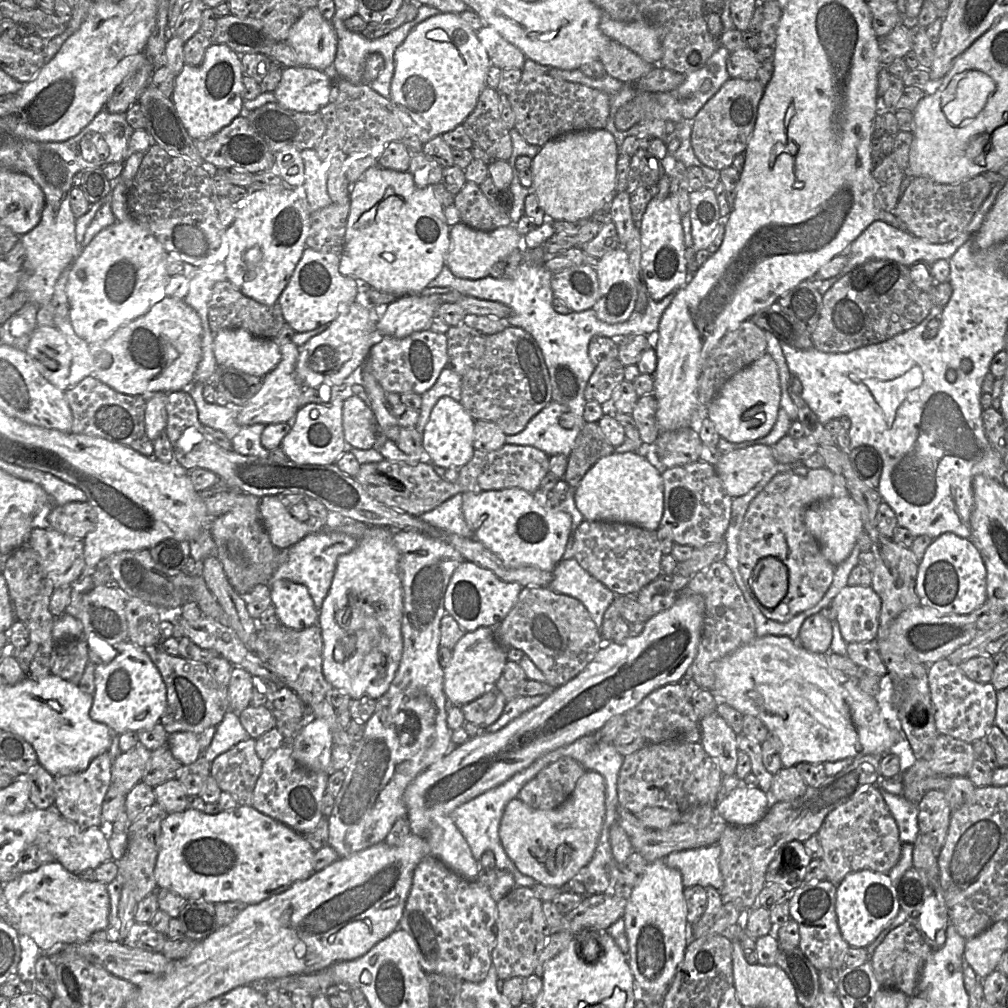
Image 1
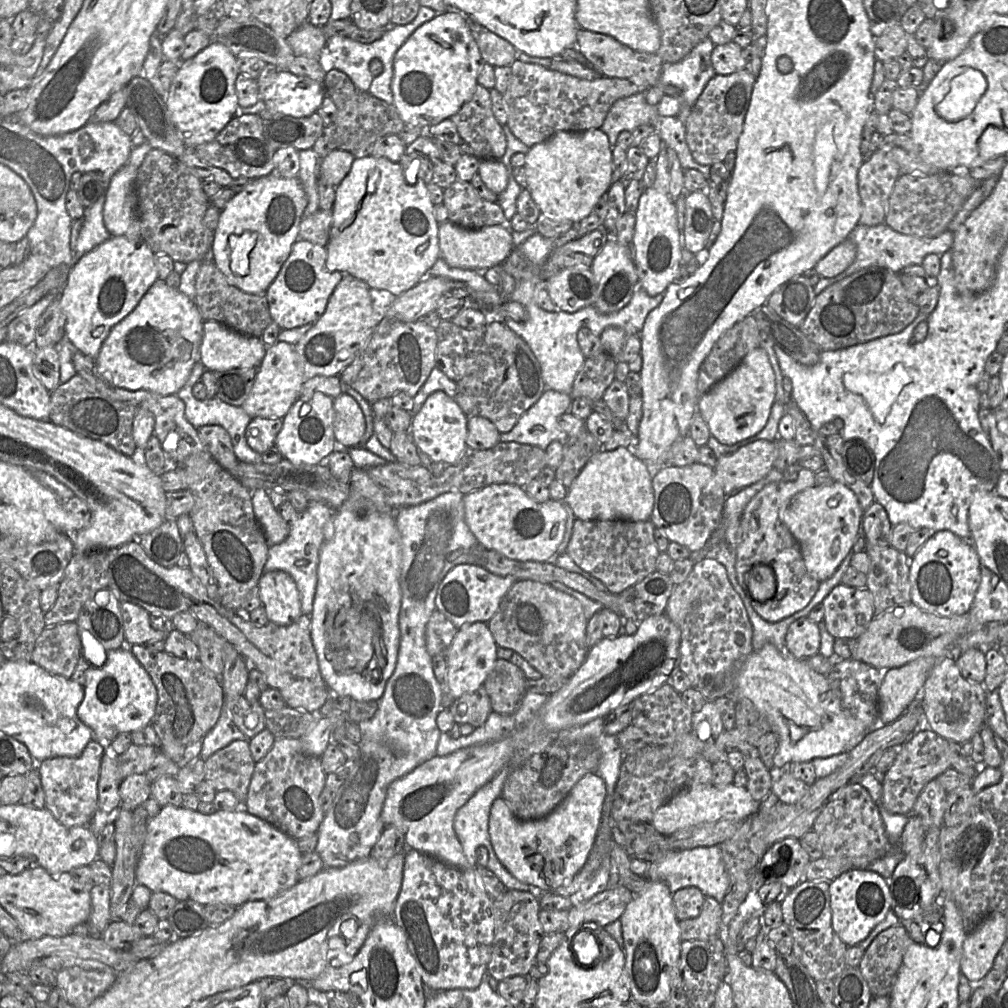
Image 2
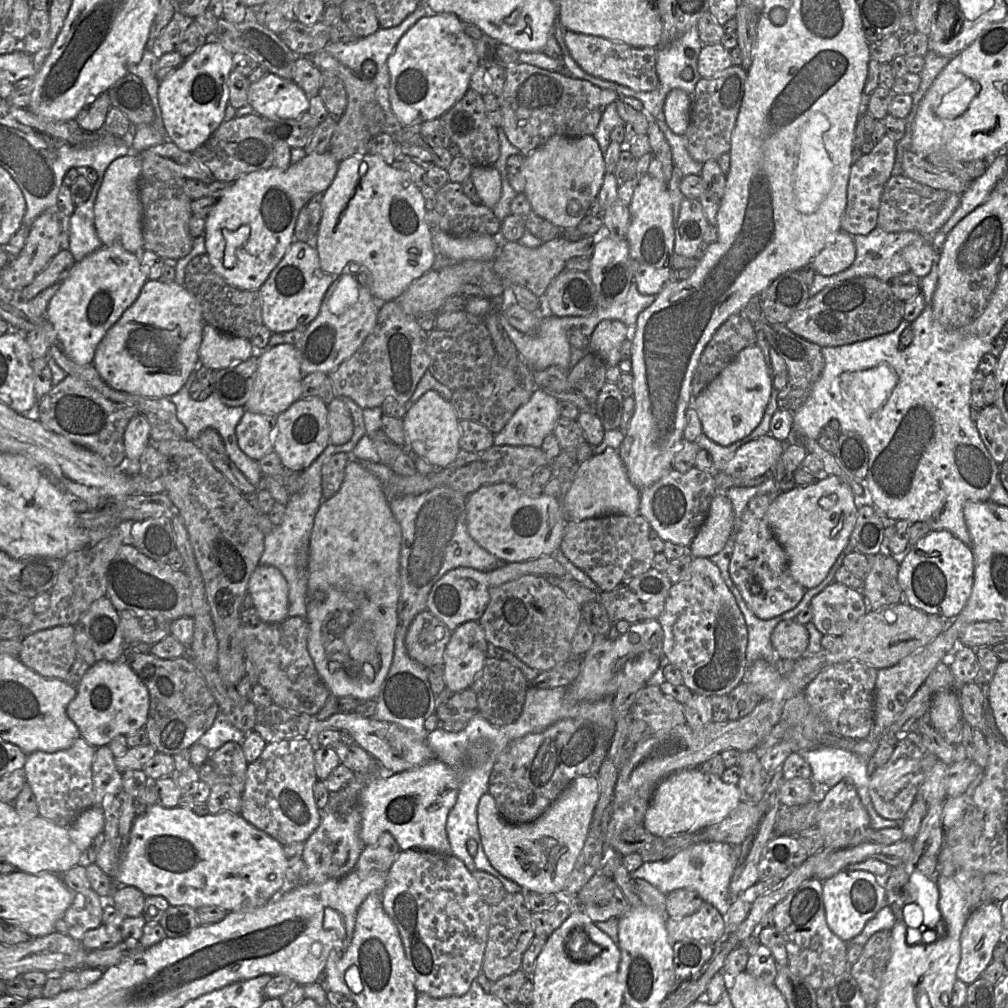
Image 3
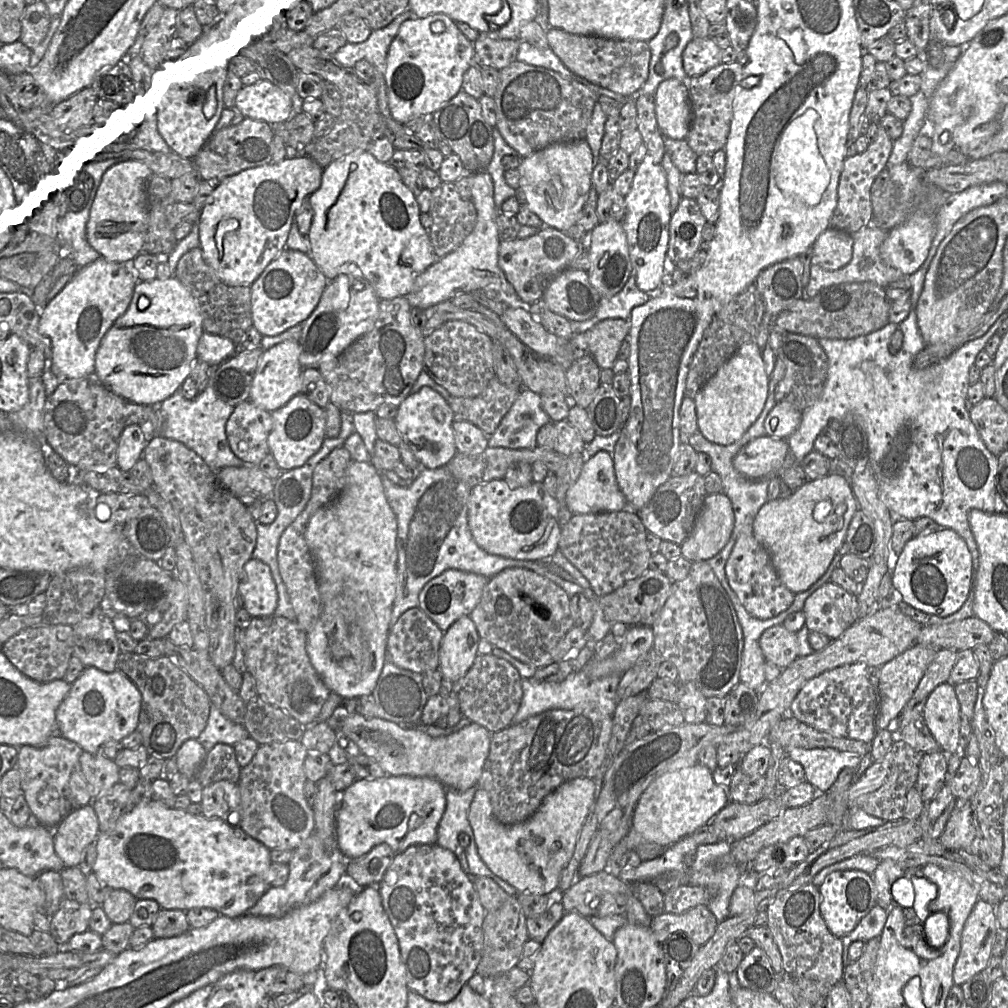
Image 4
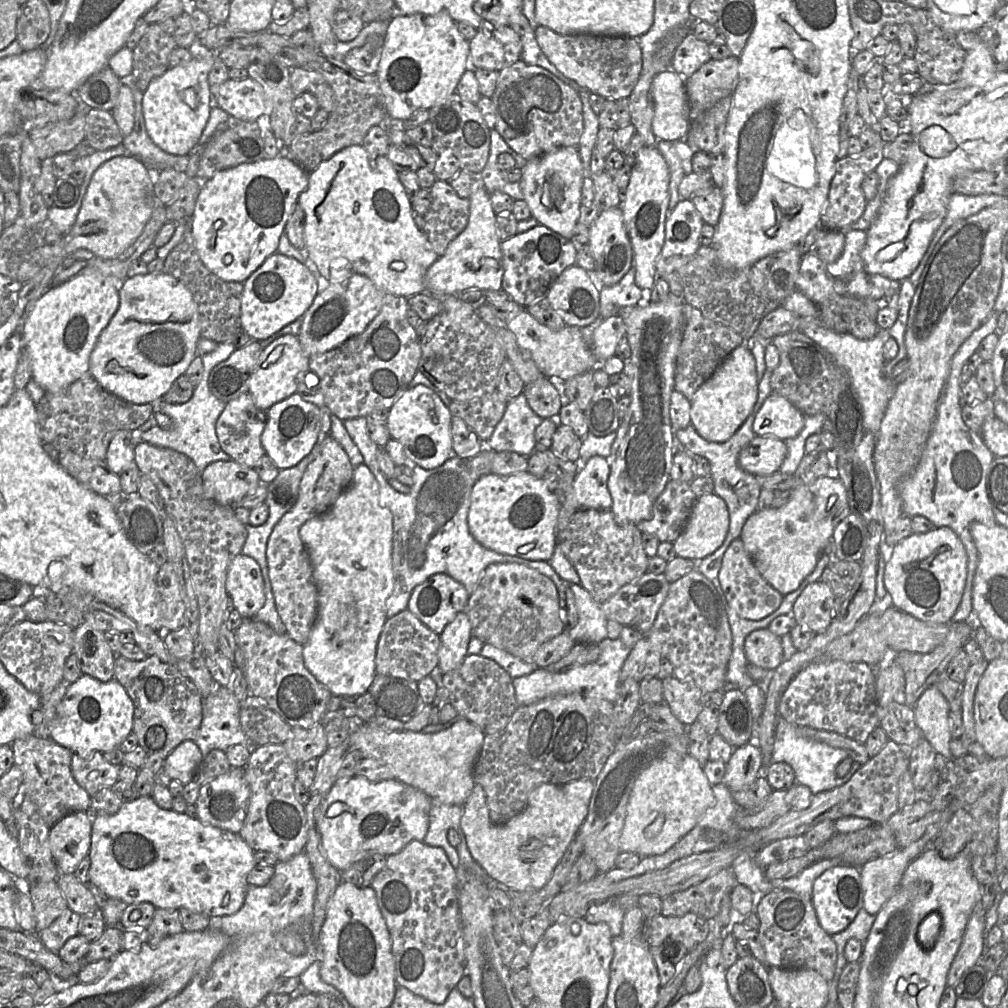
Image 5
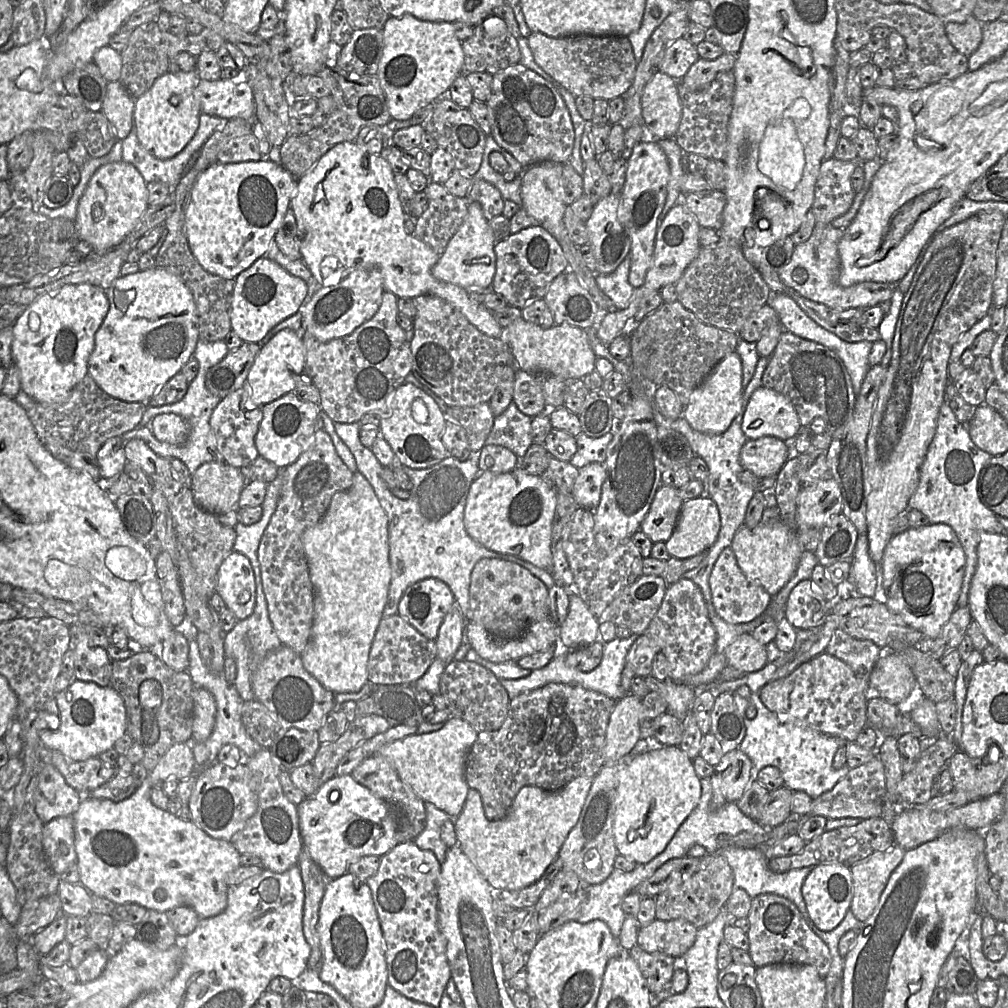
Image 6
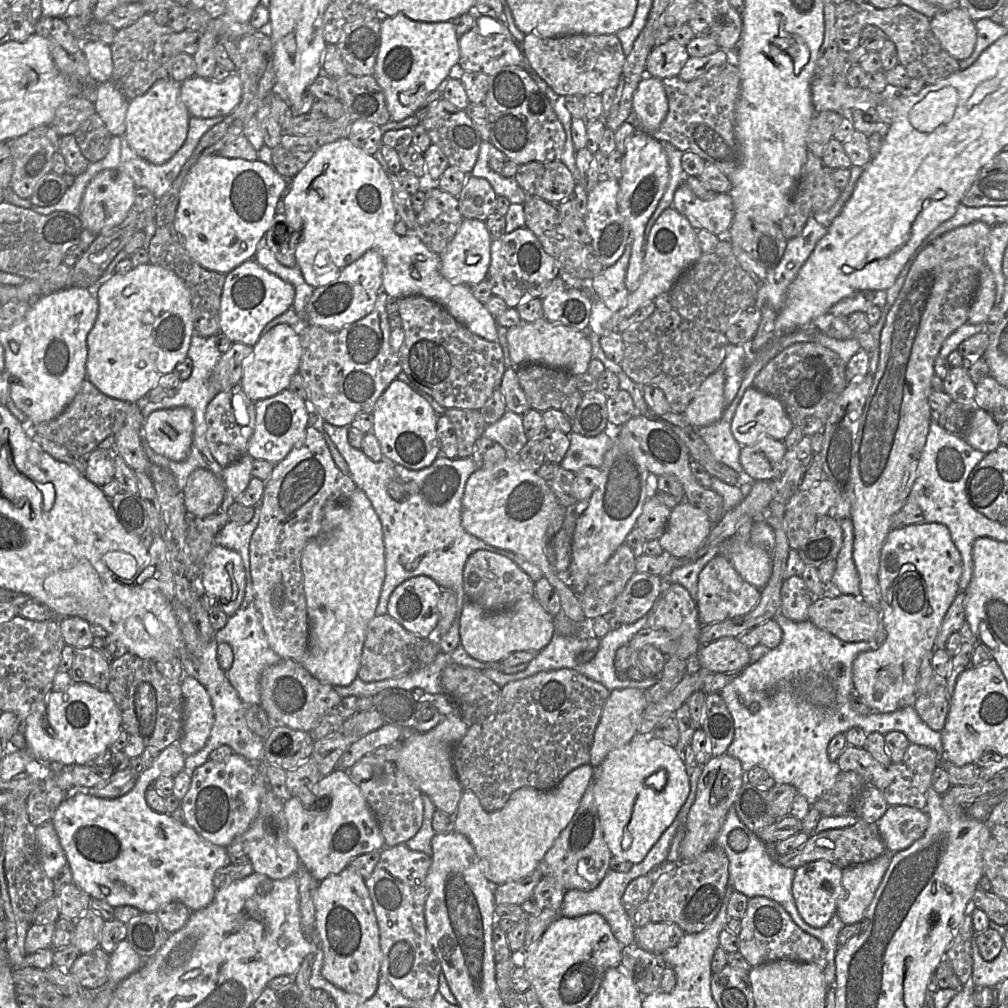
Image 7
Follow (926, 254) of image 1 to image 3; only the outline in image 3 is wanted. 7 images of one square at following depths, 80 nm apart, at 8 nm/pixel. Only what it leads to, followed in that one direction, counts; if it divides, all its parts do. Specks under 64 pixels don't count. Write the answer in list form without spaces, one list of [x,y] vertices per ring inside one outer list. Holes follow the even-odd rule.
[[[876,227],[869,234],[854,235],[853,239],[856,246],[856,257],[852,265],[846,270],[831,276],[824,276],[816,273],[812,285],[809,287],[811,297],[828,286],[853,277],[869,276],[885,282],[890,282],[895,276],[909,271],[909,265],[901,255],[902,250],[909,245],[931,243],[932,237],[923,237],[917,232],[887,232]]]

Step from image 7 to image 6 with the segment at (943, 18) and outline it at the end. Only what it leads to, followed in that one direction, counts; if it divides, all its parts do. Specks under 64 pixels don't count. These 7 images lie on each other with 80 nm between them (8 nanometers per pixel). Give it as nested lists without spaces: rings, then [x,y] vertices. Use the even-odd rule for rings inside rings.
[[[973,16],[963,23],[946,23],[945,31],[954,48],[967,57],[978,49],[982,41],[982,23]]]

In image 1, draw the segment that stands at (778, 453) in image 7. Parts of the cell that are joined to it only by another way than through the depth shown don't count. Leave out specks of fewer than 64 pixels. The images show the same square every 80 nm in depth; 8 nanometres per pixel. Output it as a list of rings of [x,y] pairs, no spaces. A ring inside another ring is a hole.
[[[760,444],[723,454],[715,467],[725,491],[735,498],[754,488],[775,463],[773,447]]]

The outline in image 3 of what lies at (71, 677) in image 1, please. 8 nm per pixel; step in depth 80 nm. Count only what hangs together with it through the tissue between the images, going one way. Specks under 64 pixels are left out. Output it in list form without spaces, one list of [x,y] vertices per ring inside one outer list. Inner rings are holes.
[[[59,625],[27,635],[18,659],[45,678],[66,680],[78,657],[75,626]]]

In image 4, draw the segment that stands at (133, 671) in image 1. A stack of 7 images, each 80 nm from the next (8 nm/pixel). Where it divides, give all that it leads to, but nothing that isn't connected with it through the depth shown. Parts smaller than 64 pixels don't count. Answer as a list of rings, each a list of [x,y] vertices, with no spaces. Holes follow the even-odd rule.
[[[94,667],[85,668],[56,711],[58,735],[78,744],[84,752],[94,754],[105,745],[120,742],[137,730],[141,702],[141,693],[123,672],[116,669],[106,673]]]

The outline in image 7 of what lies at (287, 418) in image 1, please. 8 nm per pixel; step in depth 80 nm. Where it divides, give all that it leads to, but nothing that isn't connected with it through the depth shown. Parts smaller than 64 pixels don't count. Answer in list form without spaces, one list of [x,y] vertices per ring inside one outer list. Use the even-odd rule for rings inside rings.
[[[279,324],[262,334],[243,369],[240,386],[253,402],[271,398],[289,388],[291,378],[299,371],[302,346],[299,329]]]

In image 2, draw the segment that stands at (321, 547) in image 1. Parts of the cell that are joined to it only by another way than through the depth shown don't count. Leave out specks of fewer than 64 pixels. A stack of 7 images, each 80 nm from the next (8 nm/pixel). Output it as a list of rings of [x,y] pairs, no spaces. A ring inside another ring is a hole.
[[[310,501],[304,511],[298,512],[296,517],[289,521],[290,532],[288,537],[282,543],[269,547],[264,572],[280,570],[292,577],[299,591],[302,615],[310,615],[313,609],[319,553],[325,539],[324,526],[334,512],[334,509],[324,503]]]

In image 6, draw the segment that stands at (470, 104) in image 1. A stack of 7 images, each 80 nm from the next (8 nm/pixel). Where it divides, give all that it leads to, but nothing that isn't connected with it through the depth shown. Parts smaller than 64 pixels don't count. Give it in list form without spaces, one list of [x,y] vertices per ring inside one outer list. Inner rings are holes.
[[[410,14],[391,16],[383,26],[383,51],[376,74],[391,117],[394,120],[409,120],[420,108],[443,98],[454,80],[463,72],[463,64],[462,42],[455,35],[453,23],[424,21]]]

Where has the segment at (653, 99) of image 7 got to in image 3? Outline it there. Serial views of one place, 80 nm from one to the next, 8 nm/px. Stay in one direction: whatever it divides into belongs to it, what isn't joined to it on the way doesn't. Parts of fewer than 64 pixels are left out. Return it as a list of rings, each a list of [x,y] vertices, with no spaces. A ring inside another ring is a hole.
[[[681,89],[671,90],[664,103],[664,119],[670,129],[678,134],[685,135],[690,121],[692,100]]]

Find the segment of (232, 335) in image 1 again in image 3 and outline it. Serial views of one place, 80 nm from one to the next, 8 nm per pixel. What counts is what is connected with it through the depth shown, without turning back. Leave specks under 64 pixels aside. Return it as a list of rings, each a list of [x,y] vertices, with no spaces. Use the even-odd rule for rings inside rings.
[[[204,324],[199,348],[199,364],[212,371],[228,368],[254,355],[248,339],[226,335],[209,324]]]

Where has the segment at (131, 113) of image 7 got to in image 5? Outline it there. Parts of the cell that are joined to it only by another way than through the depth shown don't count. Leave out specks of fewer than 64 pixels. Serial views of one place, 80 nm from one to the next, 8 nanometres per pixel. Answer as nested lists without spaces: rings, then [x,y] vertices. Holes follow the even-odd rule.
[[[208,51],[184,65],[168,68],[144,92],[142,108],[146,130],[164,152],[176,156],[189,155],[198,145],[213,108],[208,74],[216,57],[217,51]]]

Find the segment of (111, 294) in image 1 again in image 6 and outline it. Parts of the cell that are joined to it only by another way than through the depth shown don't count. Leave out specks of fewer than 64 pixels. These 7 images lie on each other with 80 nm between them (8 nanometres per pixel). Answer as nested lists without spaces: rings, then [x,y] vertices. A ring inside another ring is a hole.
[[[91,284],[66,285],[33,301],[13,323],[11,353],[20,372],[21,390],[37,403],[58,405],[65,402],[74,387],[88,374],[88,360],[95,344],[95,334],[108,311],[106,290]]]

